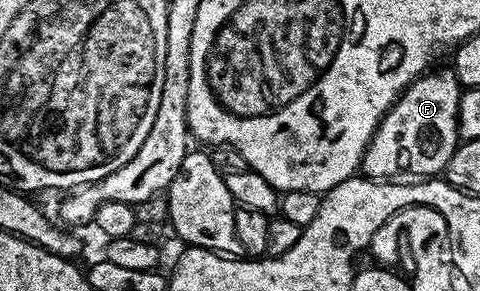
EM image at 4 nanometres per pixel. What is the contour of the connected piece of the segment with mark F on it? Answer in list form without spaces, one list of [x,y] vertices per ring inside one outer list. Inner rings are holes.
[[[427,70],[425,73],[413,79],[402,90],[397,101],[386,111],[386,115],[378,122],[374,130],[374,136],[370,139],[365,153],[362,154],[361,174],[368,179],[390,181],[393,175],[418,175],[414,177],[426,177],[422,175],[434,175],[445,172],[452,153],[459,145],[458,138],[458,110],[460,109],[460,97],[464,90],[453,70],[434,71]]]

